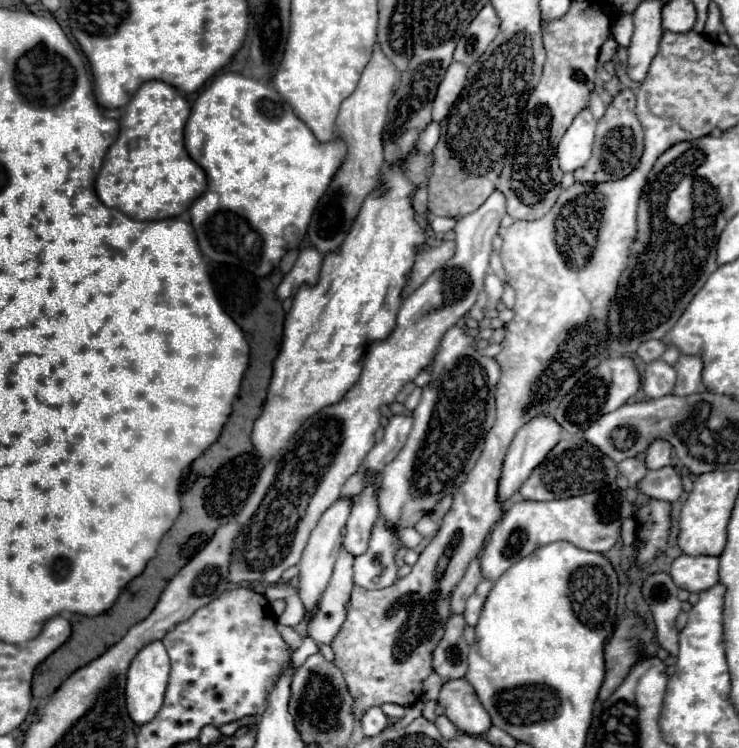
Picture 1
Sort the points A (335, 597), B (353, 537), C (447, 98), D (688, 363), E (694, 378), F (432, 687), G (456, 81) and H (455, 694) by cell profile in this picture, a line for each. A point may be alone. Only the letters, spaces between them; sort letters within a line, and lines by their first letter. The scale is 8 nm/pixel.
A
B
C G
D E
F
H

